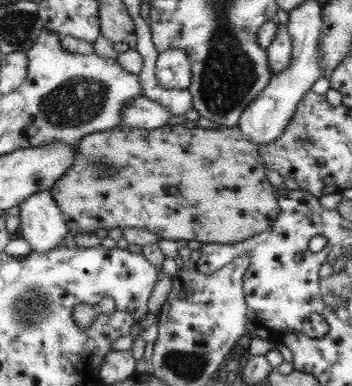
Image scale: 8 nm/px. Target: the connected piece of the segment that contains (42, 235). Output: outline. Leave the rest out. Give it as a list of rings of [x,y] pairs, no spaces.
[[[49,190],[31,195],[17,207],[19,207],[19,236],[31,244],[33,252],[39,254],[49,252],[50,249],[57,248],[63,239],[69,238],[69,229],[65,226],[65,221],[53,202]]]

